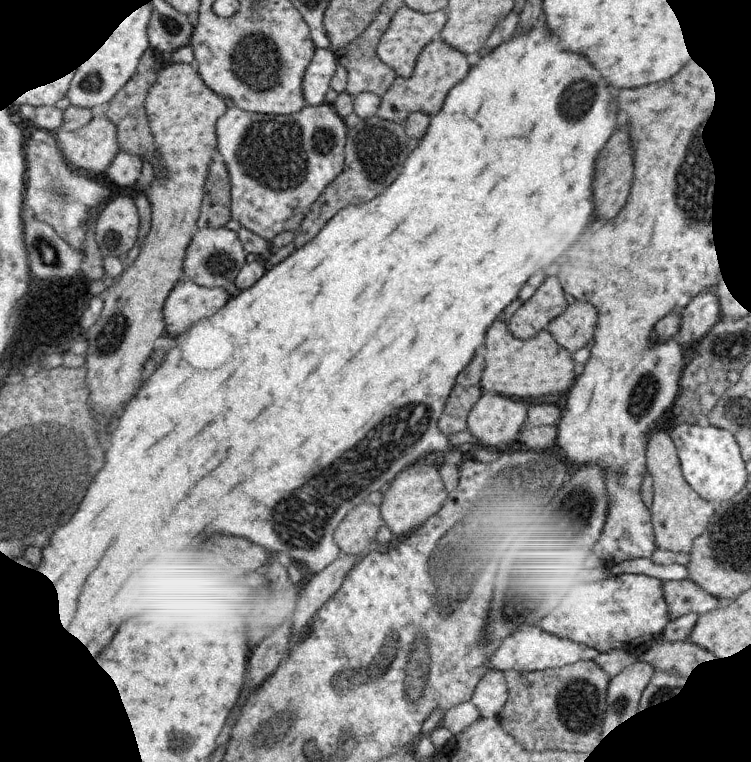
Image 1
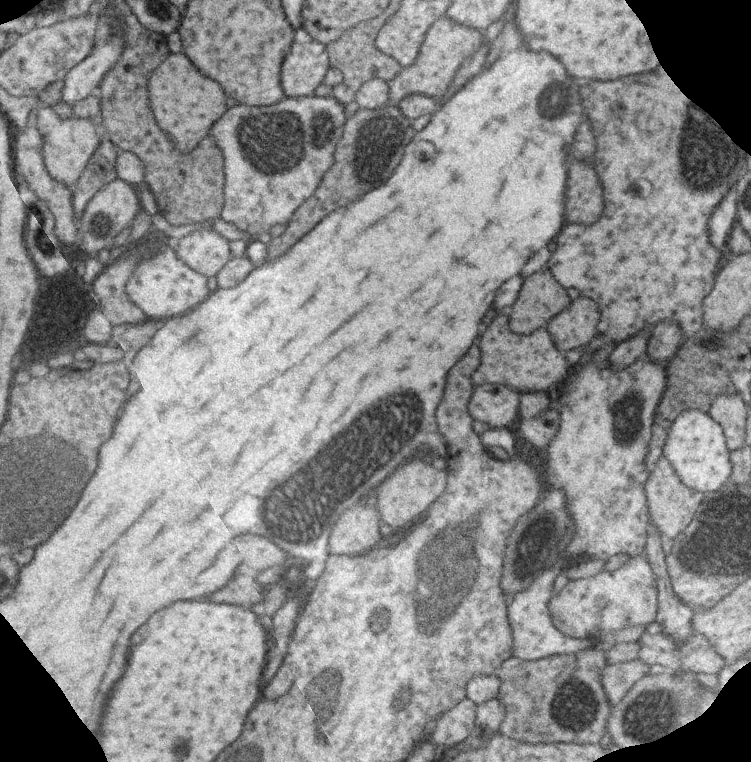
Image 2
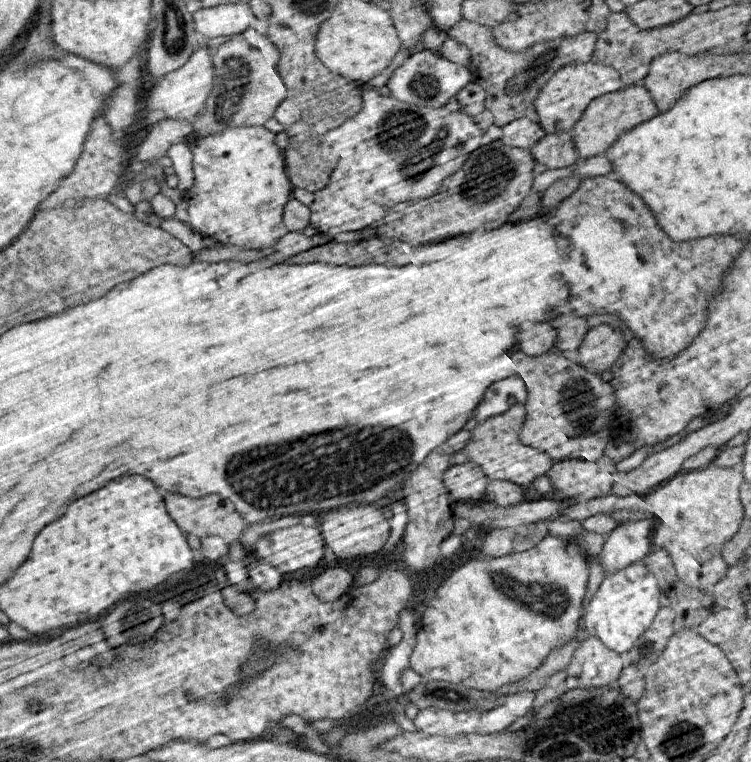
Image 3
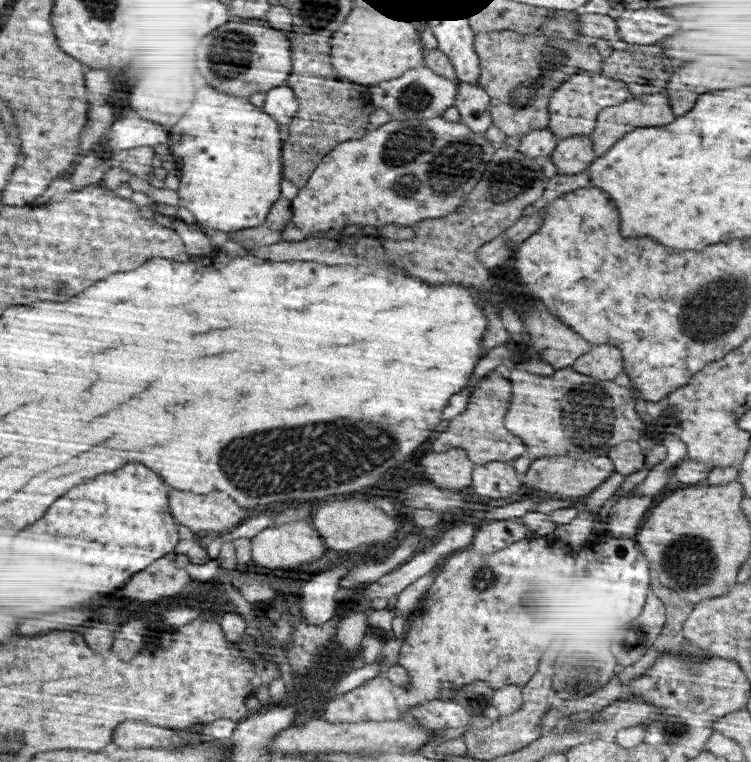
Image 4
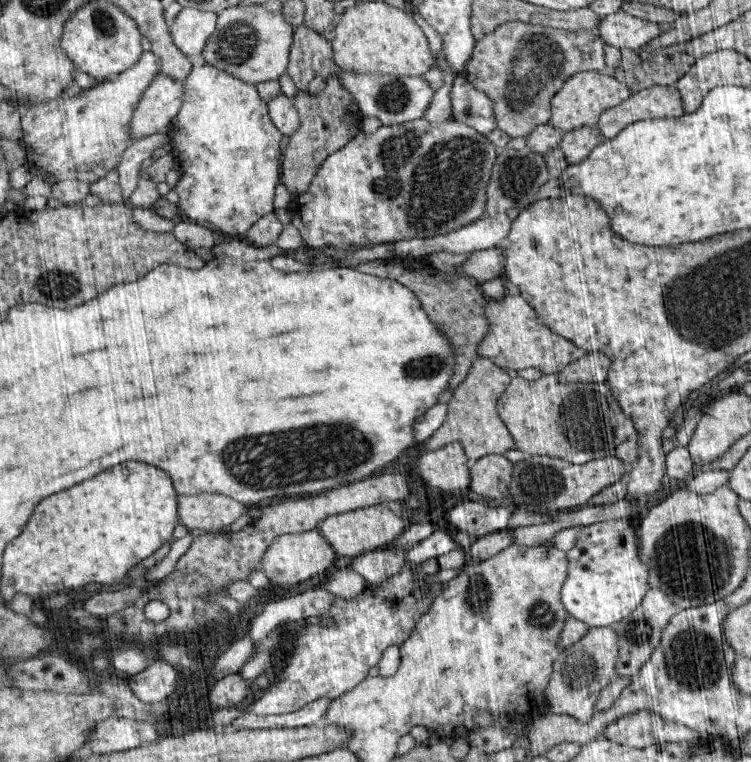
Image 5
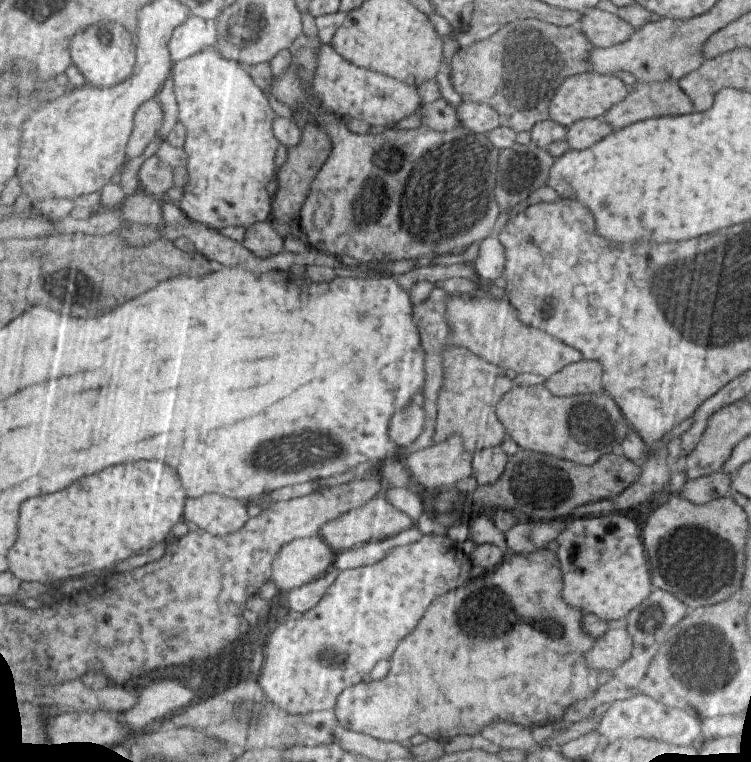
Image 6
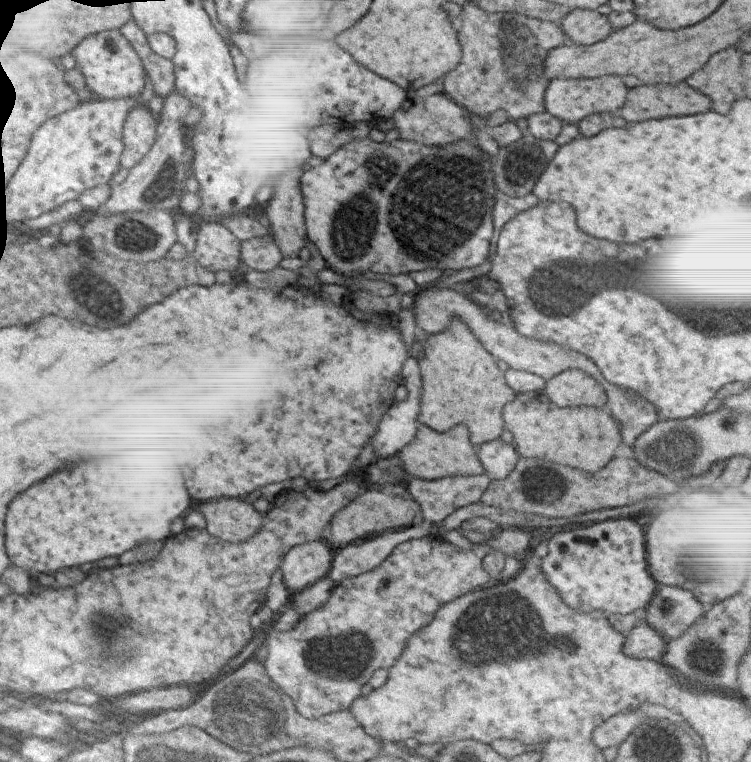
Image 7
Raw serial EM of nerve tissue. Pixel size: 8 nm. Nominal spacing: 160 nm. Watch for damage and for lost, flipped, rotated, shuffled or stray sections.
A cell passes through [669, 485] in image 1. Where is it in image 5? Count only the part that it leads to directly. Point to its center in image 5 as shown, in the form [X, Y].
[579, 673]

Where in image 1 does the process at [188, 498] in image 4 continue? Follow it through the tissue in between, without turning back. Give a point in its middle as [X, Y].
[225, 559]

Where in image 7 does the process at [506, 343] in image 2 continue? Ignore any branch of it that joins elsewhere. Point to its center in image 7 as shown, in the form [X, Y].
[461, 384]

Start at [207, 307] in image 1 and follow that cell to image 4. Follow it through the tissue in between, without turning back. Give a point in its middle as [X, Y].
[229, 154]

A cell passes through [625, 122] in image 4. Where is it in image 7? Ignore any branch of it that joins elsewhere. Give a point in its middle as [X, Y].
[646, 102]

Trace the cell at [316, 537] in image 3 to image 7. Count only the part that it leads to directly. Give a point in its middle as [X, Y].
[308, 564]

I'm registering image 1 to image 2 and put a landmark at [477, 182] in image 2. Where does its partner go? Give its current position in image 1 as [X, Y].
[481, 191]

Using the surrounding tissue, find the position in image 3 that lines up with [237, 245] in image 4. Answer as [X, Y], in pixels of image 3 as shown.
[246, 256]

